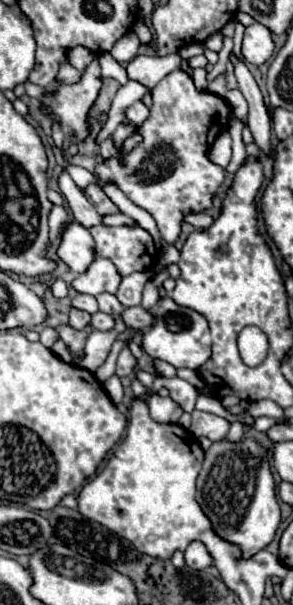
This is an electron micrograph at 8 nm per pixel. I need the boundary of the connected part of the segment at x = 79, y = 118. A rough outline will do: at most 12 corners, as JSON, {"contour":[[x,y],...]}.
{"contour":[[95,58],[83,80],[53,84],[47,100],[57,100],[55,120],[79,140],[91,134],[85,116],[101,88]]}

